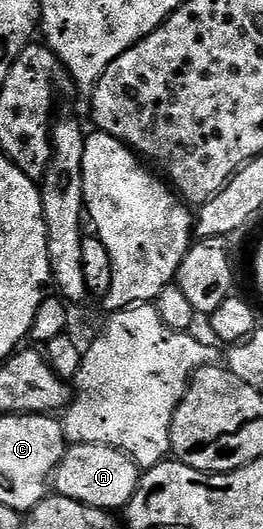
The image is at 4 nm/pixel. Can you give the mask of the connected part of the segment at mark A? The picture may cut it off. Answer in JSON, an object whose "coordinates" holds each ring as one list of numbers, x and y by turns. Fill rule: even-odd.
{"coordinates":[[73,444,55,471,54,489,59,496,81,501,90,507,120,511,135,496,141,476,141,466,121,449,109,445]]}

